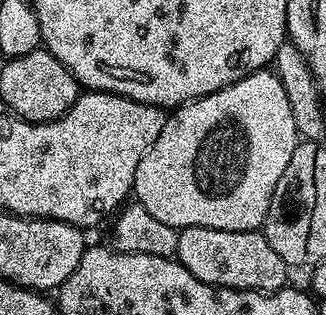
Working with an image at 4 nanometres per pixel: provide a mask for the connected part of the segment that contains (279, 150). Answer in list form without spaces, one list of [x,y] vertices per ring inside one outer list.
[[[270,68],[259,69],[256,73],[250,73],[248,77],[242,77],[240,81],[235,81],[229,87],[213,91],[201,99],[191,101],[188,105],[178,106],[168,116],[165,127],[161,127],[161,135],[157,135],[153,147],[149,147],[149,151],[143,156],[137,167],[133,190],[134,200],[143,205],[145,211],[149,211],[149,215],[153,215],[153,219],[161,219],[161,223],[173,227],[176,231],[185,227],[213,227],[221,231],[258,230],[264,219],[267,218],[269,203],[273,199],[273,191],[277,187],[277,179],[281,179],[281,175],[285,175],[285,167],[289,167],[289,159],[293,159],[293,151],[300,140],[301,131],[295,122],[289,95],[285,95],[285,87],[281,83],[279,74]]]

